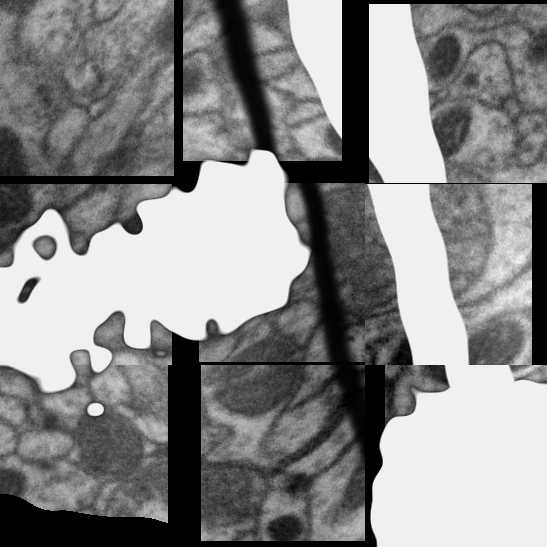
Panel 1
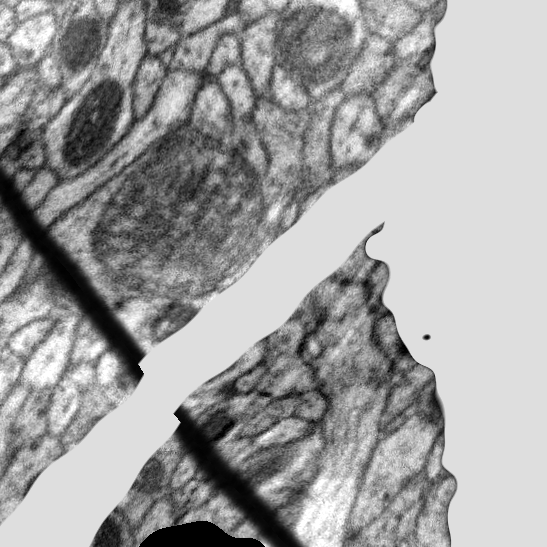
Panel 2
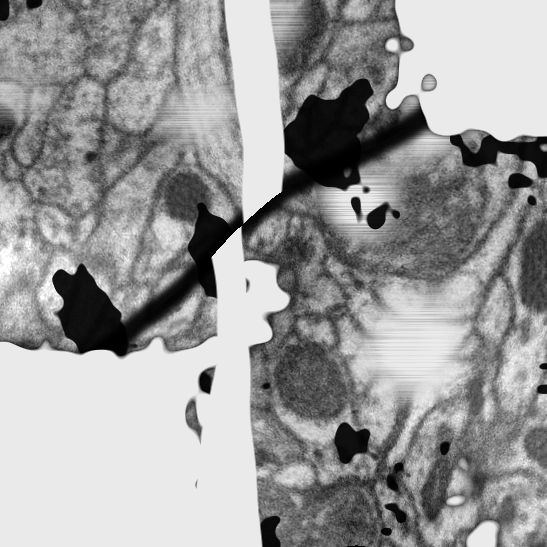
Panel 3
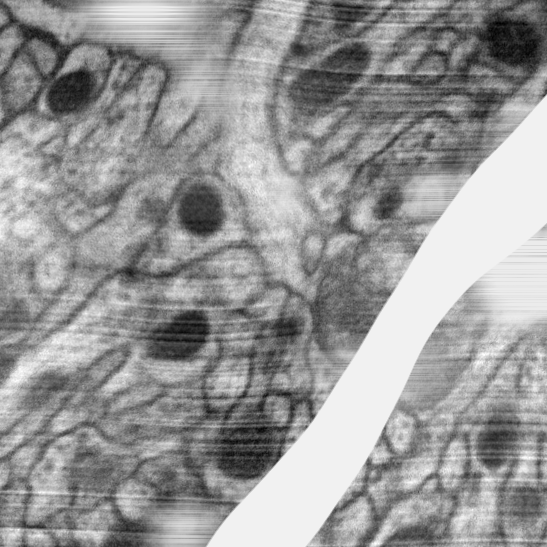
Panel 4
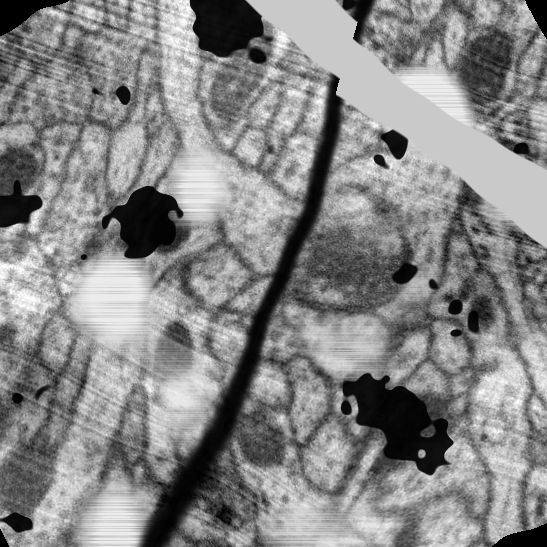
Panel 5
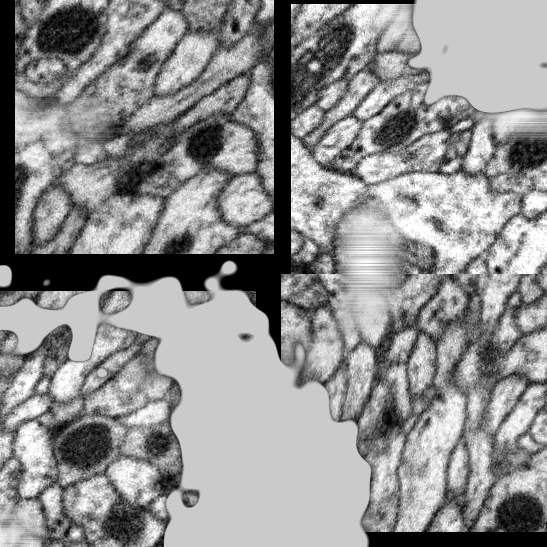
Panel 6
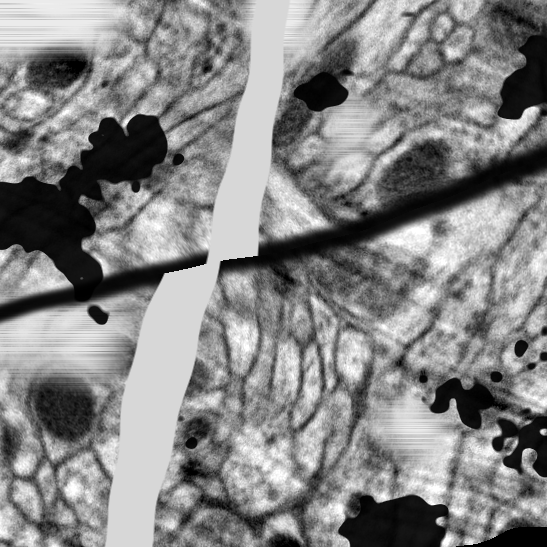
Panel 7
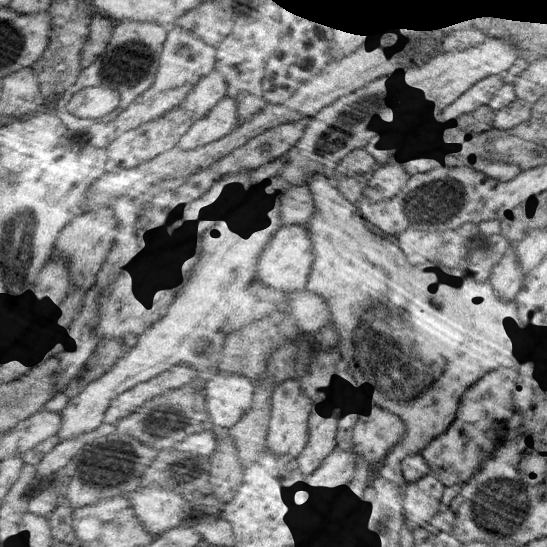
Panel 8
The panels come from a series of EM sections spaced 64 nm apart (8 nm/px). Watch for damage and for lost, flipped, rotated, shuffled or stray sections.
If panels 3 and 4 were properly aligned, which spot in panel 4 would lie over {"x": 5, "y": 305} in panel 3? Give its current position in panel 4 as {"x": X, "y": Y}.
{"x": 2, "y": 258}

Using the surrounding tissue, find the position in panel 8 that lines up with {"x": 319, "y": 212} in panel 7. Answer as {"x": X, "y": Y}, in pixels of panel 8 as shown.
{"x": 357, "y": 214}

